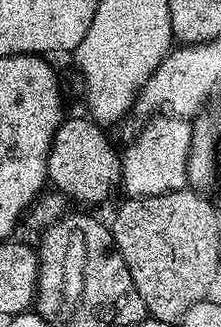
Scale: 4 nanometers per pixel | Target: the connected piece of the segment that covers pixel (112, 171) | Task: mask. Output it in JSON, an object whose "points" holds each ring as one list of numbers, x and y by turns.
{"points":[[65,117,60,123,60,127,54,132,50,152,48,153,48,182,51,183,65,199,81,202,81,207,92,208,99,202,104,202,112,194,112,189,117,189,120,181,120,159,121,155,108,143,108,138,104,135,105,127,99,122,93,122,91,117,84,118]]}

